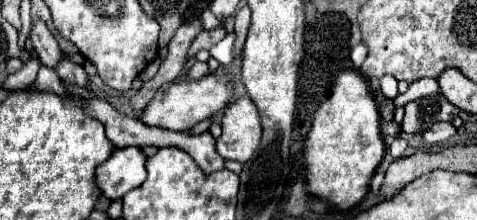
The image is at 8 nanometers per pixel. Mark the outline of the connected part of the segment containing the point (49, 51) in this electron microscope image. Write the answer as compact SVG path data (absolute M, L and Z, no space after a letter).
M36 20L34 22L34 28L32 28L32 34L30 34L30 42L40 58L40 62L48 68L56 68L60 58L62 58L62 52L54 40L54 36L50 34L50 30L46 28L46 24L42 20Z

